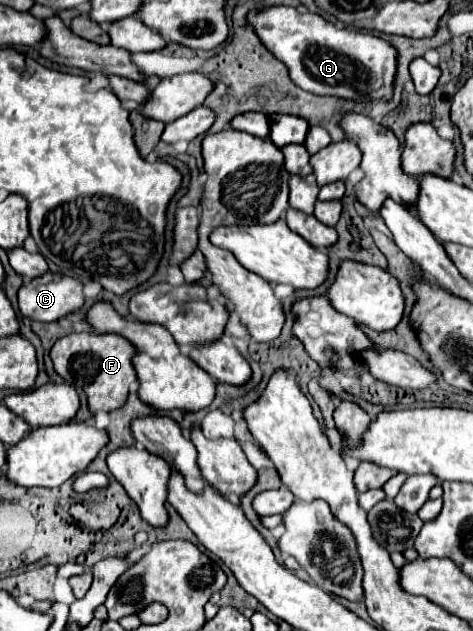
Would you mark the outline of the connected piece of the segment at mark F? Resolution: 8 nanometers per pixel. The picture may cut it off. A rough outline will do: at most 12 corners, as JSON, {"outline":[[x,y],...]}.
{"outline":[[66,334],[54,370],[90,412],[124,406],[136,348],[118,334]]}

